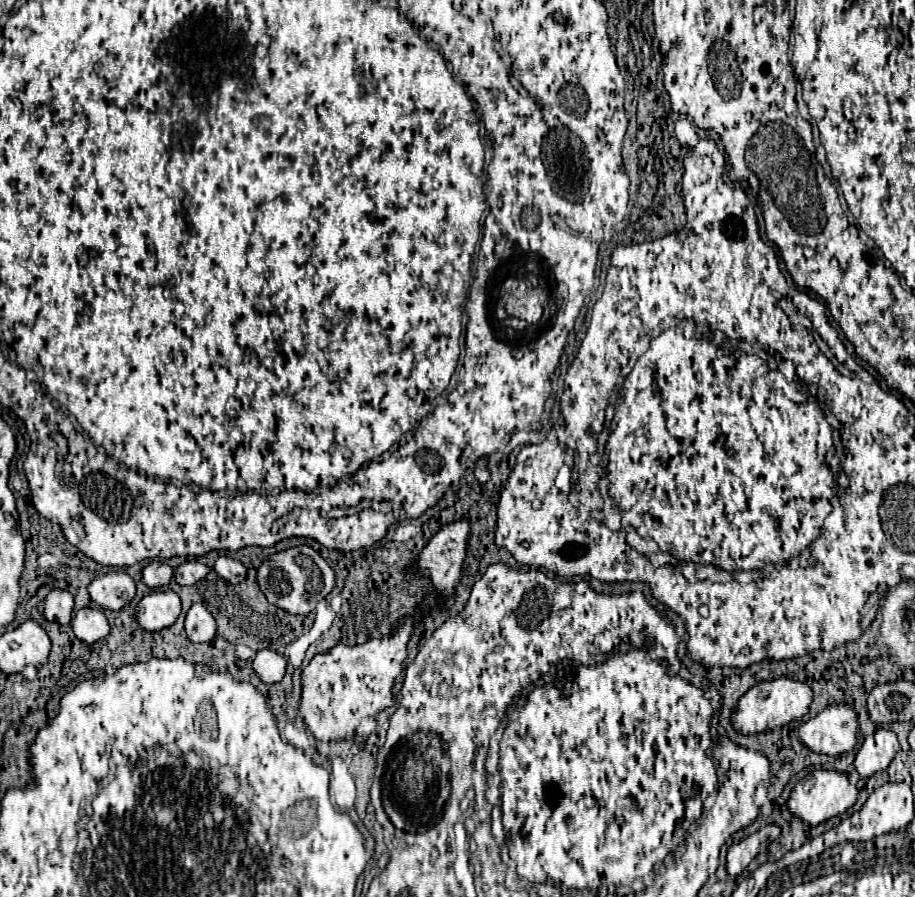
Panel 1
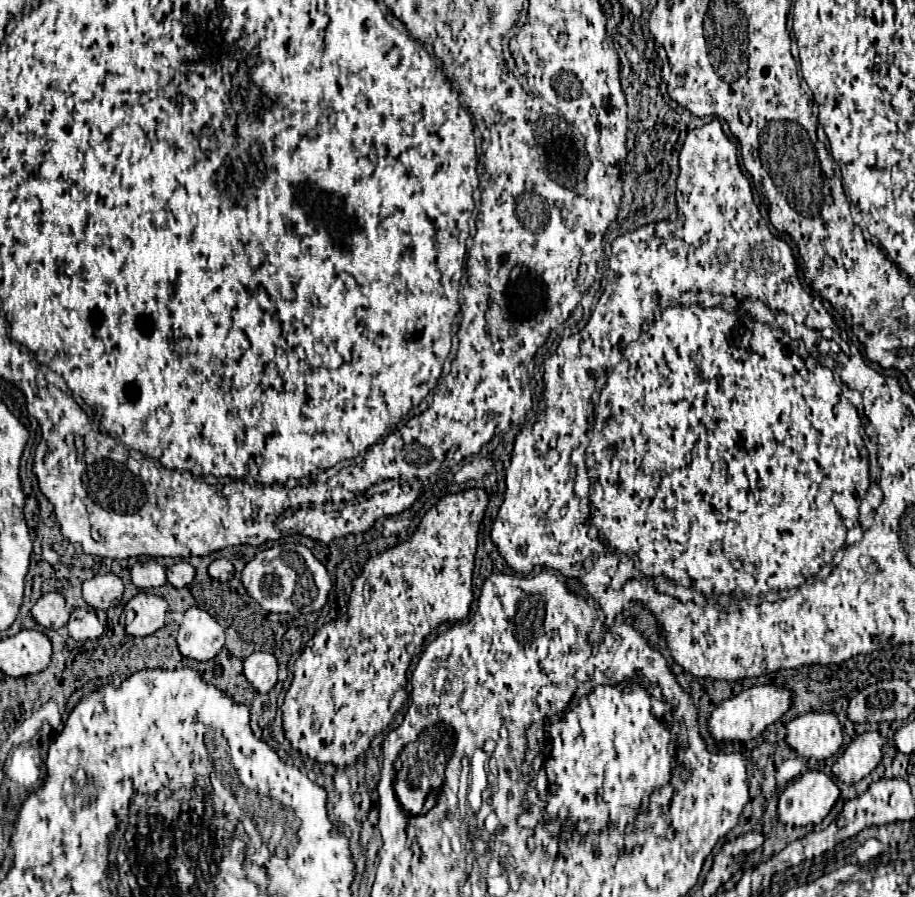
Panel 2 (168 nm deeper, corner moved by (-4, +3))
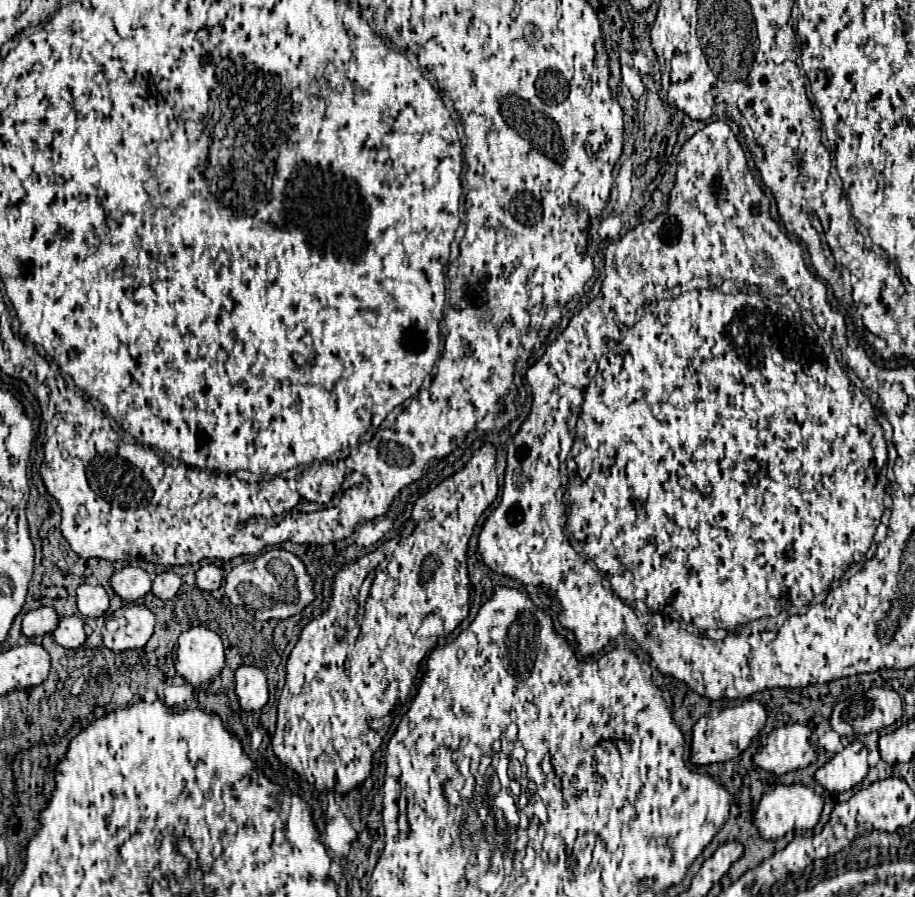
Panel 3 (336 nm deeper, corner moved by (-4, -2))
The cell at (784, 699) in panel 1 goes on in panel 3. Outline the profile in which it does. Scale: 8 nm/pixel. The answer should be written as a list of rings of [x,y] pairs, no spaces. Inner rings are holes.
[[[745,700],[739,706],[725,708],[717,716],[703,716],[693,726],[693,742],[691,742],[691,762],[693,764],[711,764],[711,762],[727,762],[737,758],[751,740],[761,732],[767,722],[767,708],[759,700]]]

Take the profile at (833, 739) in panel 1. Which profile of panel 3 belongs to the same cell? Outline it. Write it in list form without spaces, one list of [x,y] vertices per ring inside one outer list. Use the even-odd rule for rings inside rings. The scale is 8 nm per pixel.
[[[791,724],[775,728],[767,736],[767,746],[761,746],[753,762],[773,774],[807,768],[817,762],[817,748],[811,742],[813,730],[805,724]]]

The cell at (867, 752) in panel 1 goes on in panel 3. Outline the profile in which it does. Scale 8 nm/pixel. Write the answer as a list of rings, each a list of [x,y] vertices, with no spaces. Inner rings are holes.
[[[859,740],[845,746],[823,768],[815,772],[817,782],[829,792],[843,792],[857,786],[869,772],[867,746]]]

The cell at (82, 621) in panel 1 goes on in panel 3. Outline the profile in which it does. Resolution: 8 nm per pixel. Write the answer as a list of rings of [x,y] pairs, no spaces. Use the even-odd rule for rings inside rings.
[[[69,616],[61,618],[57,630],[53,632],[53,640],[61,644],[63,648],[79,648],[85,644],[87,634],[85,634],[85,622],[79,616]]]

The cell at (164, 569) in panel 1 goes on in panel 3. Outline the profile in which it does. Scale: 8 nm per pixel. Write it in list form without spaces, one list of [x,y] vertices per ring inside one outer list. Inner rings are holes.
[[[127,566],[113,574],[111,586],[113,586],[115,594],[119,594],[123,600],[133,602],[133,600],[139,600],[151,592],[153,580],[143,568]]]

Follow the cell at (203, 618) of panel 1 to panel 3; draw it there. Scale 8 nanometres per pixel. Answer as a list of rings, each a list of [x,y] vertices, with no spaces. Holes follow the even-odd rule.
[[[199,624],[181,632],[175,650],[175,668],[191,684],[219,676],[225,662],[223,642],[217,632]]]

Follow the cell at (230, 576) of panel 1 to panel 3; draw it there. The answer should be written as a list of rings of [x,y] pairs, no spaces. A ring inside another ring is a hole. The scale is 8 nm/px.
[[[207,564],[207,566],[201,566],[197,570],[197,580],[195,584],[201,588],[201,590],[217,590],[223,582],[223,570],[217,568],[215,564]]]

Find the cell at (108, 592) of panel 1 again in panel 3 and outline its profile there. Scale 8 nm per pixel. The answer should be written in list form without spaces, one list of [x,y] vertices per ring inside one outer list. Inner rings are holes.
[[[81,584],[77,588],[77,608],[83,616],[89,618],[99,618],[107,612],[109,608],[109,594],[105,592],[103,586],[89,586]]]

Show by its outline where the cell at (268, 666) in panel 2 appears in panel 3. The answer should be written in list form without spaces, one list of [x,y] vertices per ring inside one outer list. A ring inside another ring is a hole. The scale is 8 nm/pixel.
[[[241,666],[235,672],[239,704],[245,710],[261,710],[269,700],[267,676],[257,666]]]

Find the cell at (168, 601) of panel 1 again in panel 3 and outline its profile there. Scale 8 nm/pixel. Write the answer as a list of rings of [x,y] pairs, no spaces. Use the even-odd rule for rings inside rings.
[[[131,604],[119,608],[105,620],[103,644],[113,652],[129,648],[143,648],[155,628],[155,614],[145,604]]]

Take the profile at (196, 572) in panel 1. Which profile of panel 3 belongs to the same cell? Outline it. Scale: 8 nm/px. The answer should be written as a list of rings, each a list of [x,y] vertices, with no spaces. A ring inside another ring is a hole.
[[[163,572],[163,574],[157,574],[157,578],[153,580],[153,588],[151,592],[161,598],[161,600],[169,600],[177,594],[181,586],[181,576],[175,574],[175,572]]]

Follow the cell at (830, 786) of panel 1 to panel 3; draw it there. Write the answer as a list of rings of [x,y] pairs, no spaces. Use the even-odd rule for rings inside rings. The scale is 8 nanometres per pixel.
[[[777,784],[773,792],[763,794],[755,810],[755,824],[765,840],[777,840],[791,830],[813,830],[821,818],[823,806],[825,798],[805,784],[791,784],[791,786]]]

